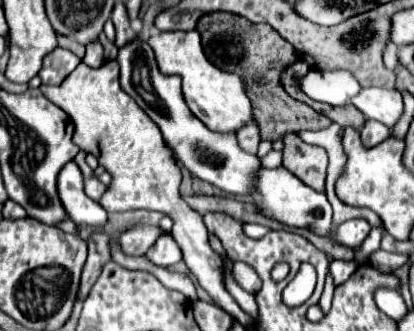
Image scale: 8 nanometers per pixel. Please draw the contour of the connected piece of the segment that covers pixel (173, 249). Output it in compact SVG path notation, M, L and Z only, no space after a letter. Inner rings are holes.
M161 235L155 243L155 247L151 247L145 257L157 265L157 267L171 267L175 263L179 263L183 259L179 245L175 243L175 239L171 235Z

